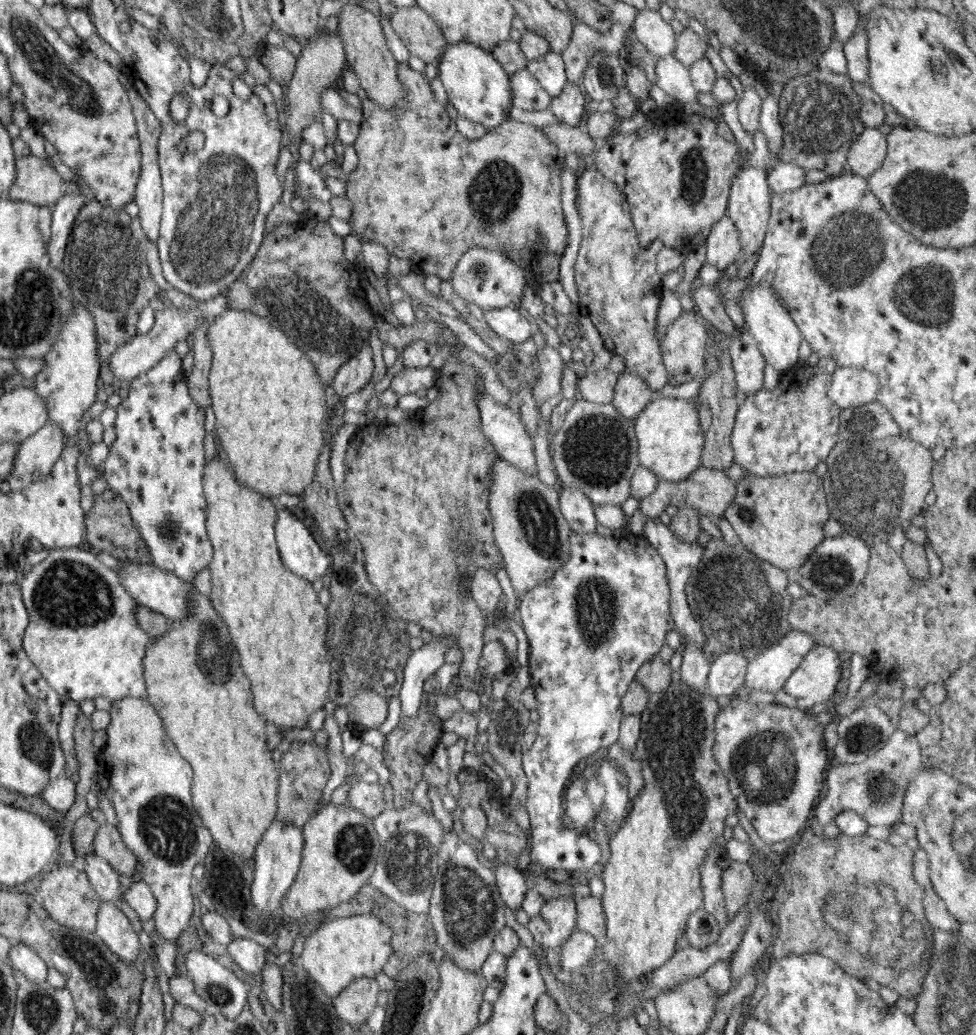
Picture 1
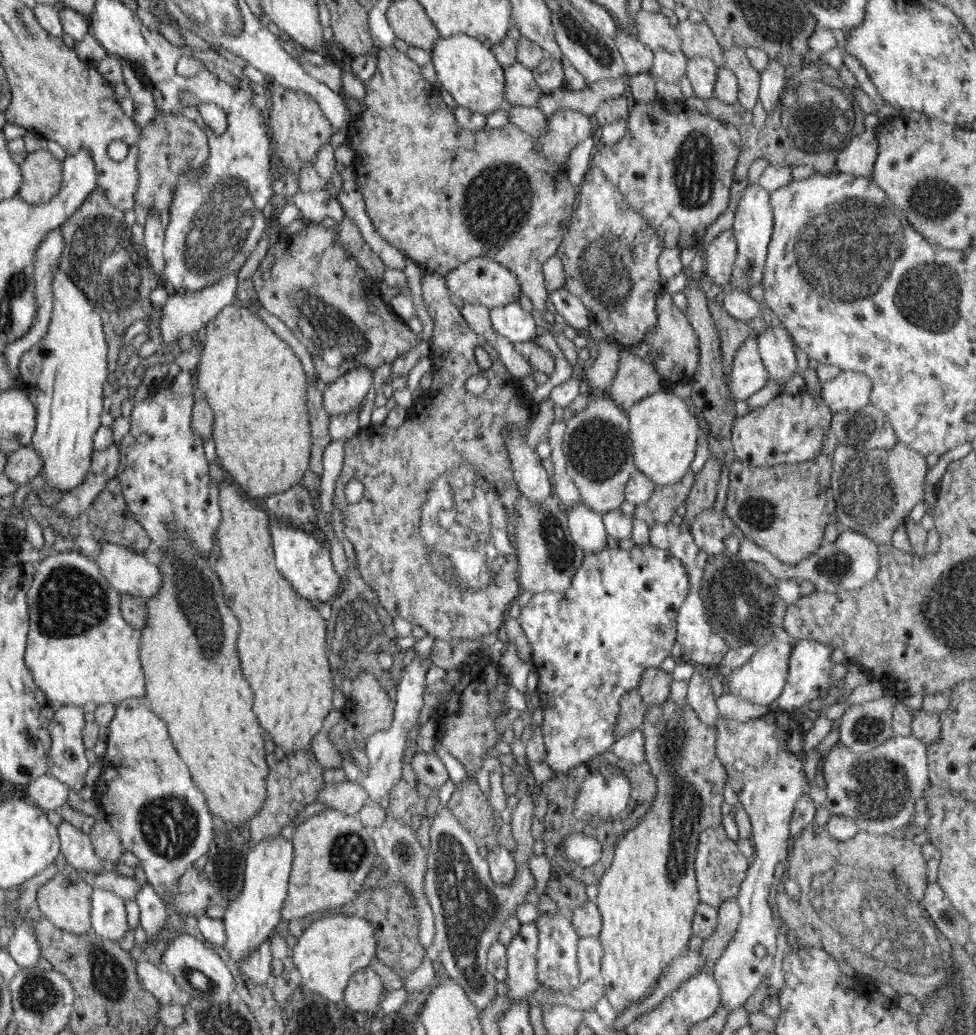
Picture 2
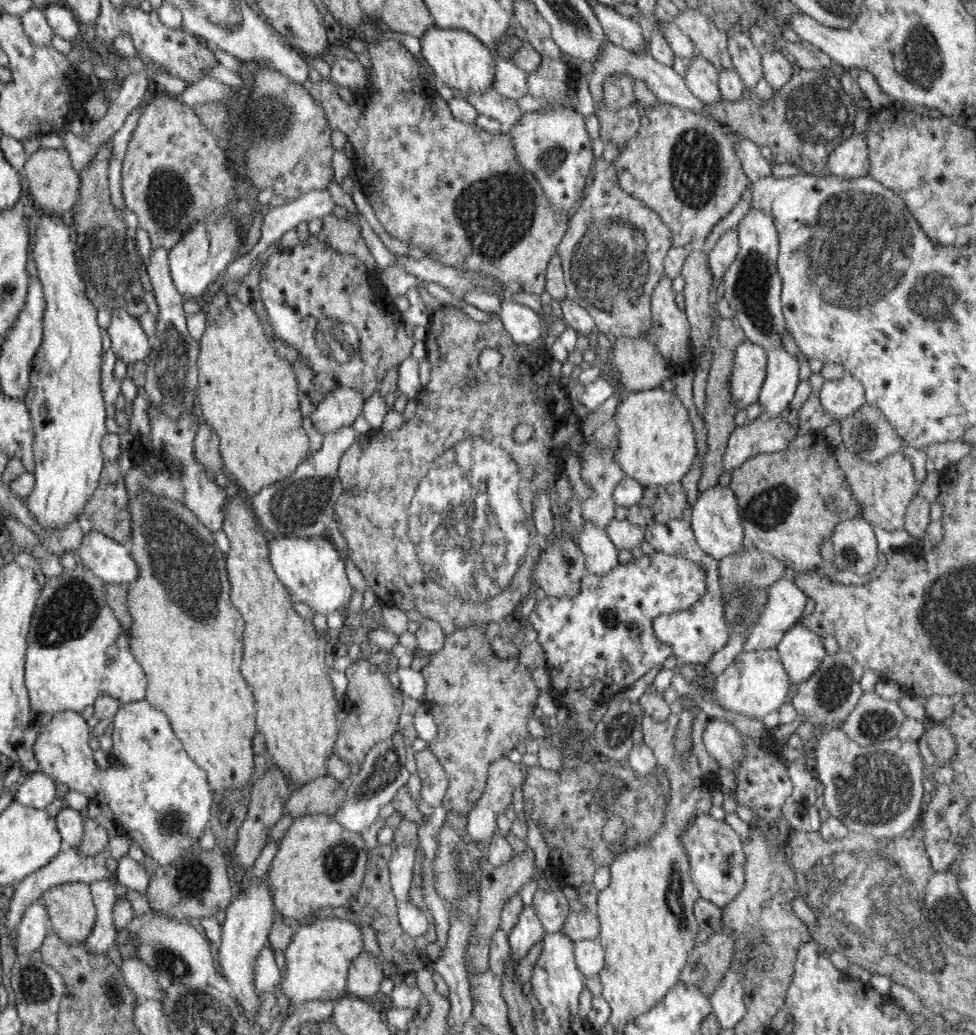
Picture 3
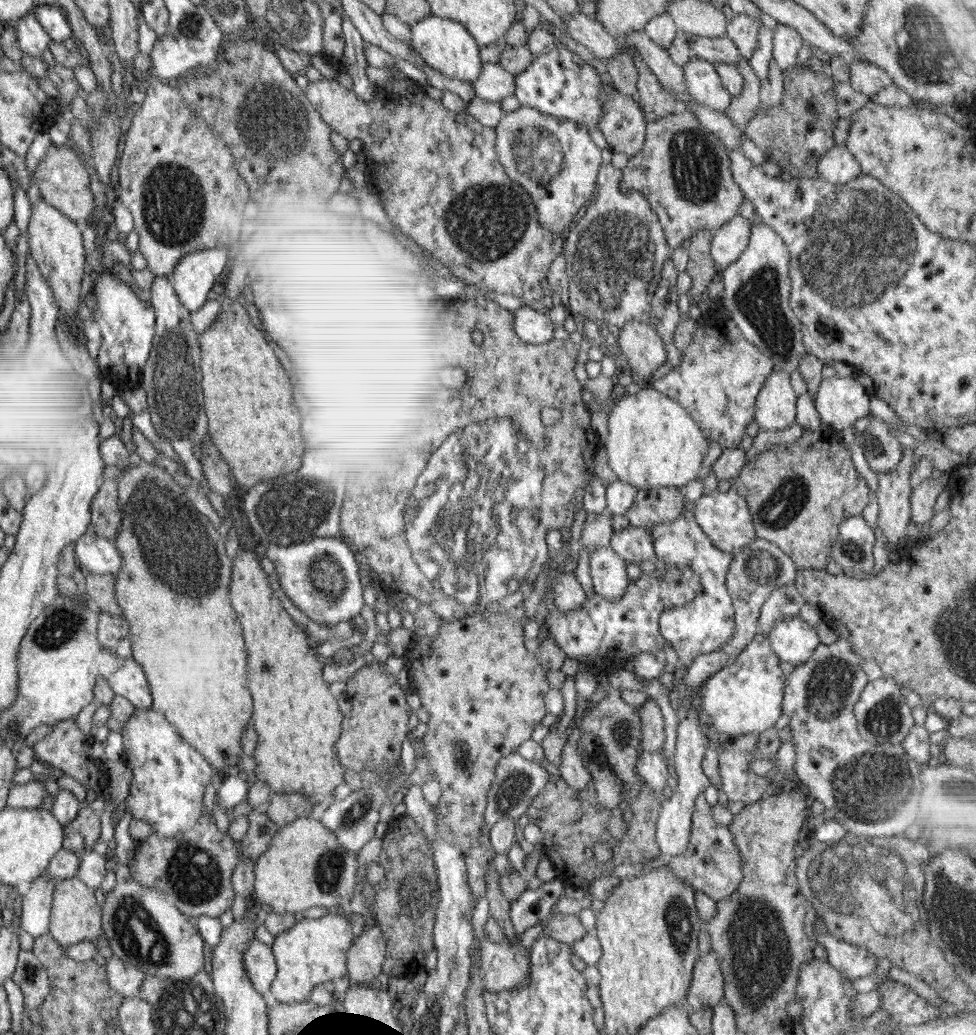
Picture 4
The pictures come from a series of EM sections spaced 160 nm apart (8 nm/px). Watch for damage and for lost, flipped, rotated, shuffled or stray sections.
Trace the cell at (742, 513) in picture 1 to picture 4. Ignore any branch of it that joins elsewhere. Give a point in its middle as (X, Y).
(799, 494)

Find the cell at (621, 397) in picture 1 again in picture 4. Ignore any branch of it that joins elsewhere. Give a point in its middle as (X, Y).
(643, 350)

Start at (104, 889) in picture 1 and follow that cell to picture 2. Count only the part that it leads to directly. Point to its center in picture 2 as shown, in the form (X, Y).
(79, 852)

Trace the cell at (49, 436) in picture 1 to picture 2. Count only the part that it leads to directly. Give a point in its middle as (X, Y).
(24, 464)

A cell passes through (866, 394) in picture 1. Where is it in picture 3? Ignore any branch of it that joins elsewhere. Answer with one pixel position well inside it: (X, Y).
(842, 398)

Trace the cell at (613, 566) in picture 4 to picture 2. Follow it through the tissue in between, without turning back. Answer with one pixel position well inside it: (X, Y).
(587, 528)

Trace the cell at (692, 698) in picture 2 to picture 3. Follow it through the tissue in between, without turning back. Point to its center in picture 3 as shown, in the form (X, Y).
(723, 741)

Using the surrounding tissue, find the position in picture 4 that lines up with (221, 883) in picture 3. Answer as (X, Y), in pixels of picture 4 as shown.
(221, 883)

